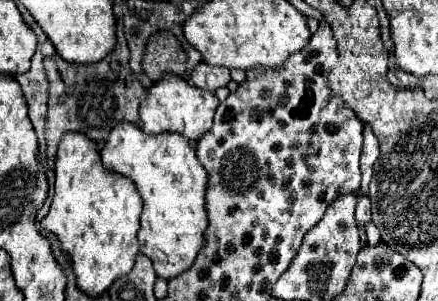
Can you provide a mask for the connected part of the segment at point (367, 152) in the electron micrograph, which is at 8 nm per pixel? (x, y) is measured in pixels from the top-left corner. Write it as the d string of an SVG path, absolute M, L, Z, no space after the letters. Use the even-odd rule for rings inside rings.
M364 127L364 147L362 147L362 157L360 157L360 167L362 167L362 187L360 193L368 195L368 183L372 179L372 165L380 155L380 145L370 127Z

